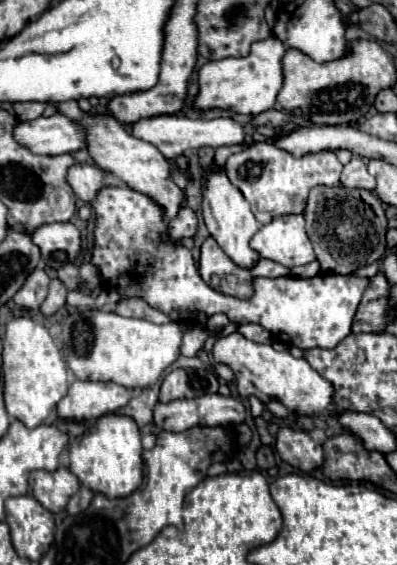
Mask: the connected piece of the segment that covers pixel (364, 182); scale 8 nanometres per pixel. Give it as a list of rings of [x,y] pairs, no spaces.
[[[353,157],[341,173],[341,183],[349,189],[359,187],[359,189],[367,189],[367,191],[375,191],[375,177],[369,175],[367,171],[367,163],[361,157]]]

